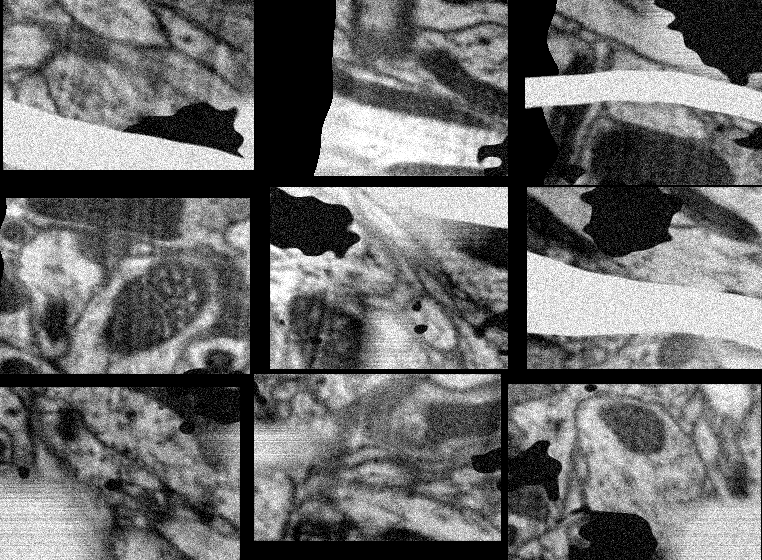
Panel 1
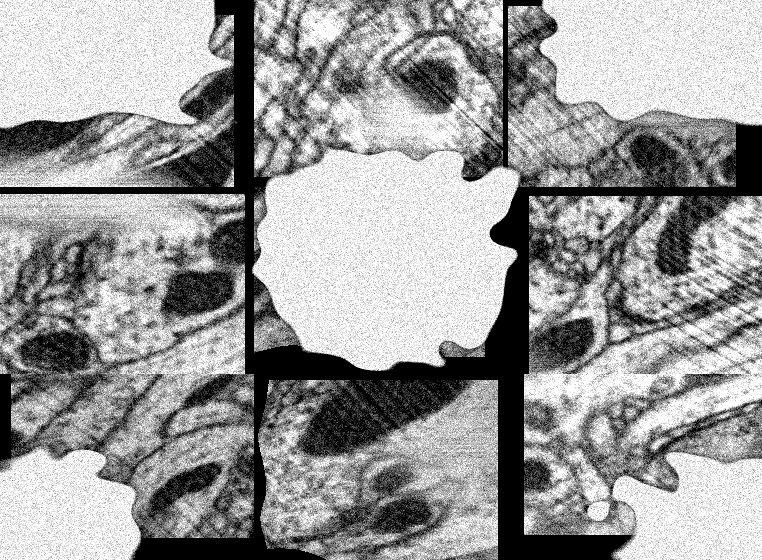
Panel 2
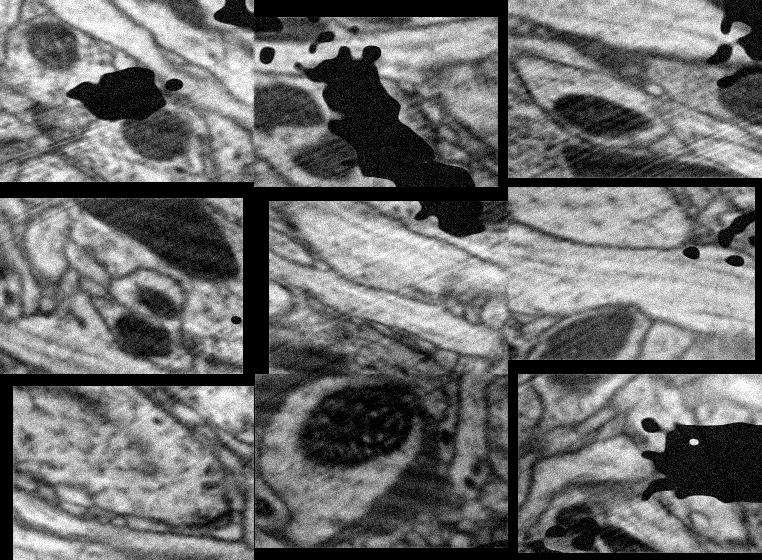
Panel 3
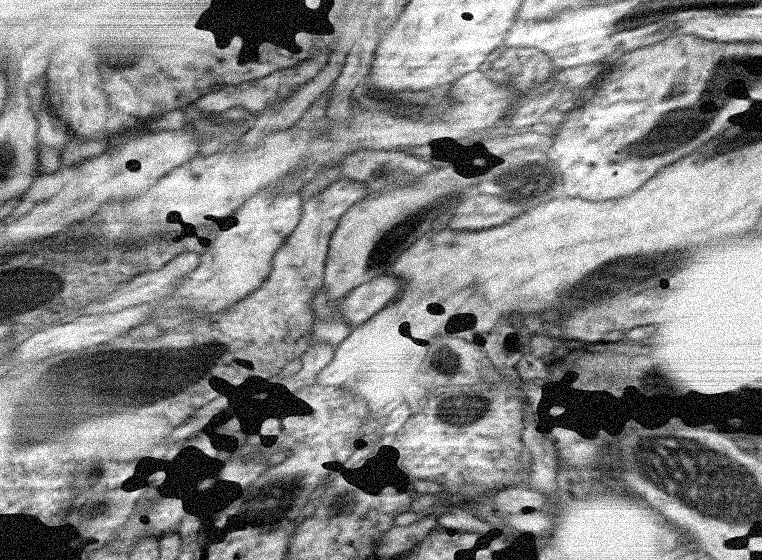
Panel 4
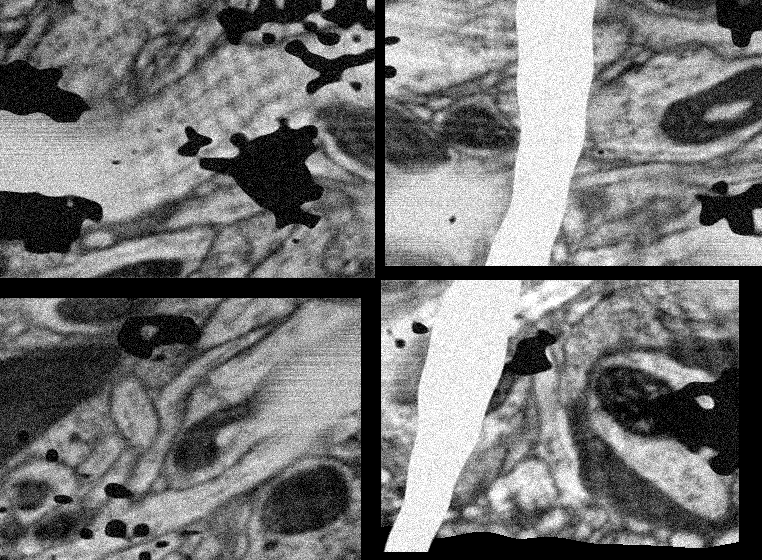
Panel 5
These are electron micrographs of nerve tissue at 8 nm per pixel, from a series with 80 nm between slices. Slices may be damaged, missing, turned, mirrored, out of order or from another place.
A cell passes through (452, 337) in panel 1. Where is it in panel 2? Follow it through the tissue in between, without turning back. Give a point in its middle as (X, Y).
(266, 18)

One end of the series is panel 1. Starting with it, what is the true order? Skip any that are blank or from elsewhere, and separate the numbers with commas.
1, 4, 2, 3, 5

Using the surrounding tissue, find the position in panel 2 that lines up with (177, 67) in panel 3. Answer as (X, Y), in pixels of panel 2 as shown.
(407, 5)

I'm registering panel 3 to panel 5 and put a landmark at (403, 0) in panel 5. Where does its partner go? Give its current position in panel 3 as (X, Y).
(536, 230)

